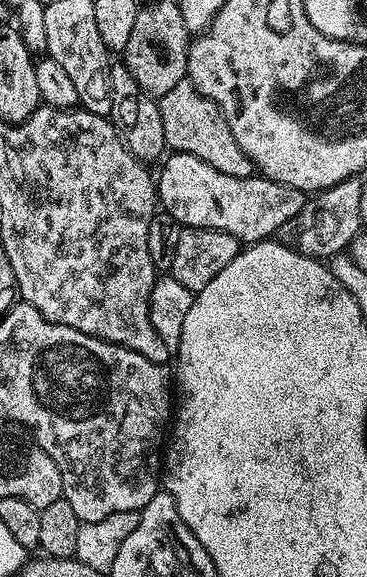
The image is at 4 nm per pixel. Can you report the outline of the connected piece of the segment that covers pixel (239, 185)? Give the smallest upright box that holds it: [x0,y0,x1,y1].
[156,152,308,246]

